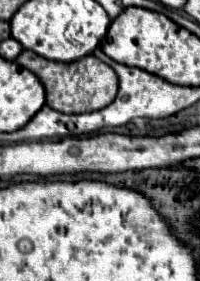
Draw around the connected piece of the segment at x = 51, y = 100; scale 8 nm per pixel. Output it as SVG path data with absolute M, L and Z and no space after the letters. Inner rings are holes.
M22 51L18 55L16 63L30 69L42 81L42 85L46 89L46 105L52 109L60 107L62 113L100 111L114 101L116 91L118 91L118 77L112 71L112 67L108 67L106 63L96 59L94 55L82 57L74 63L54 63L54 61L38 57L32 51Z

